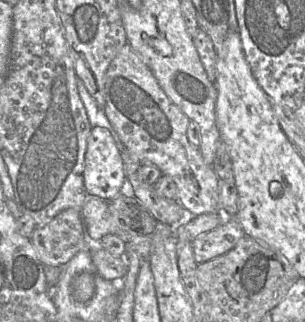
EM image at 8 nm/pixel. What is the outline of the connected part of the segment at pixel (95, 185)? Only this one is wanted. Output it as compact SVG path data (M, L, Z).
M104 126L91 128L84 164L84 186L90 197L113 199L126 188L124 165L114 131Z

